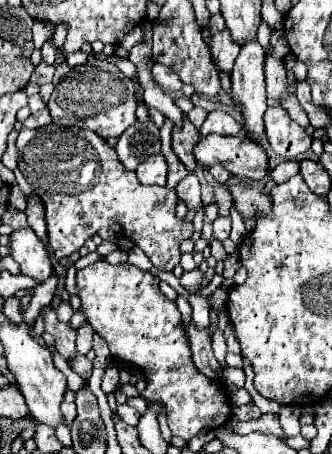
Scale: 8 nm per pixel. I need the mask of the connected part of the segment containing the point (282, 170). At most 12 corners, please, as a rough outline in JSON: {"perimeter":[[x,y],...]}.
{"perimeter":[[285,160],[275,166],[275,184],[299,174],[299,162]]}

